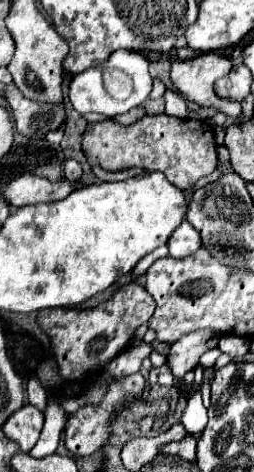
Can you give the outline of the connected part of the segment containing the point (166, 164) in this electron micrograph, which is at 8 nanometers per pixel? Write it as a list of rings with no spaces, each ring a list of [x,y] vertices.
[[[167,114],[145,116],[129,126],[123,126],[111,118],[93,122],[83,134],[81,150],[91,166],[101,166],[107,172],[129,168],[141,168],[147,172],[159,170],[181,190],[193,188],[199,178],[209,176],[217,168],[217,144],[213,128],[205,120],[181,120]]]

